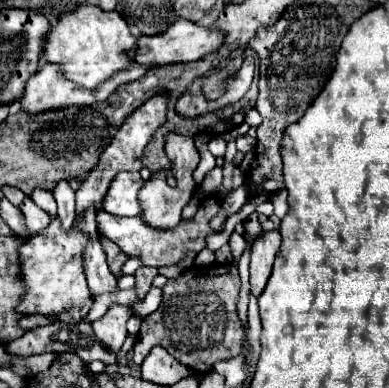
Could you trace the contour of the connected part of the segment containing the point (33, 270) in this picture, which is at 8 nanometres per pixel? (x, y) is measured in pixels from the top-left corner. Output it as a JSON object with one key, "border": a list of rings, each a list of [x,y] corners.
{"border":[[[53,218],[41,234],[29,238],[21,246],[21,274],[25,278],[27,292],[17,308],[25,314],[57,314],[59,320],[67,324],[79,322],[93,304],[83,266],[83,252],[89,244],[91,236],[81,232],[75,224],[69,230],[63,230],[61,218]]]}

